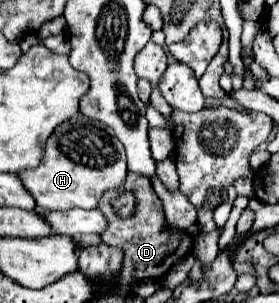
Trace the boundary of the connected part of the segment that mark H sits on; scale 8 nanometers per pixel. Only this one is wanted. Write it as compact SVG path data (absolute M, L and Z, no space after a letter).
M82 114L62 122L46 140L40 166L16 172L24 188L34 196L38 210L96 208L104 190L120 188L126 178L126 154L114 130Z

